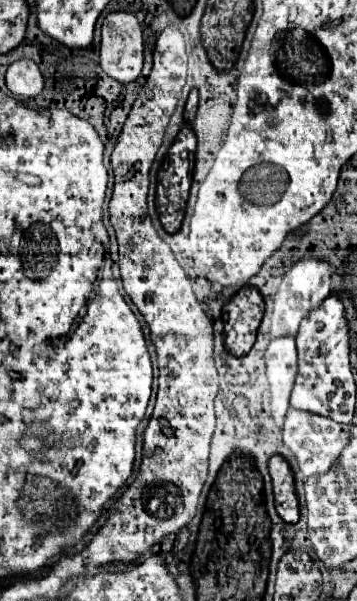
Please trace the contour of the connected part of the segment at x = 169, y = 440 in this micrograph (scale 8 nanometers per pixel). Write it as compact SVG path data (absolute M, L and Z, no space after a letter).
M169 25L157 37L153 69L139 97L135 99L111 153L115 187L109 201L109 217L119 243L121 279L127 295L137 305L151 329L151 343L155 345L159 363L159 391L155 411L143 433L143 461L139 475L111 505L105 525L95 533L87 549L79 555L83 567L87 565L99 569L109 561L129 563L143 551L151 549L159 539L177 533L195 517L197 499L207 479L209 443L216 425L213 401L219 379L213 361L213 325L193 292L195 294L195 281L206 281L208 287L212 287L212 284L195 271L191 239L186 230L180 229L169 235L181 237L181 243L193 263L187 269L181 265L183 259L177 259L171 245L167 245L157 235L147 213L149 169L181 97L185 77L185 39L177 27Z

